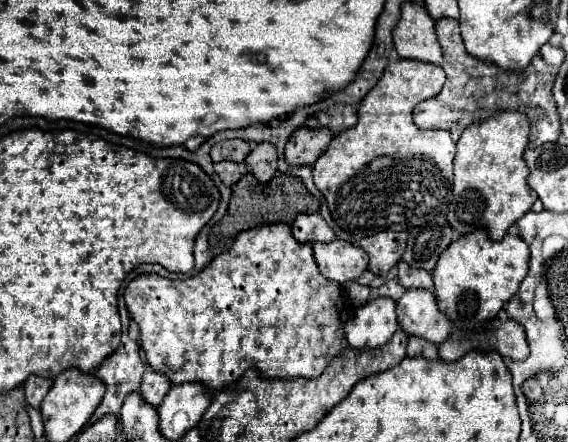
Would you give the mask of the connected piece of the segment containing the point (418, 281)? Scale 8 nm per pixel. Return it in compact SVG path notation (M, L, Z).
M404 261L398 263L398 283L410 291L410 289L426 289L426 291L434 291L434 283L432 283L432 275L428 271L420 271L414 267L408 267Z

